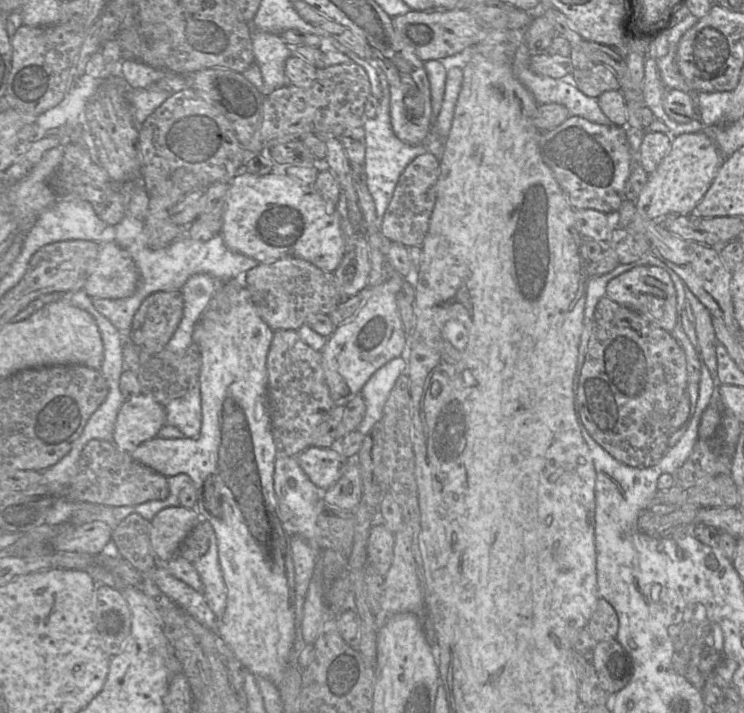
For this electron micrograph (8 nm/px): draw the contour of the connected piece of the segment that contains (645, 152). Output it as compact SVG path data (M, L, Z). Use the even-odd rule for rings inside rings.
M645 130L636 161L648 174L653 173L657 169L668 153L674 137L676 136L661 132L647 132Z

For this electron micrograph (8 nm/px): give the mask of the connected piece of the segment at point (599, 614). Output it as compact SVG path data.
M599 597L587 628L597 642L616 639L619 618L614 607L606 599Z

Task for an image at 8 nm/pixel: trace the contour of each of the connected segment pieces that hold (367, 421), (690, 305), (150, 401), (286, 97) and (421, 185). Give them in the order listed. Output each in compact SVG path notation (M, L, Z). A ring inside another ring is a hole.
M401 356L396 357L375 371L364 384L360 394L365 402L365 415L357 428L364 436L381 420L388 396L406 368L407 362Z
M685 287L685 310L689 320L695 327L704 361L710 373L716 376L717 357L715 346L717 339L712 324L712 315L705 305L687 287Z
M148 395L135 396L121 406L113 433L113 443L131 453L139 445L158 436L166 425L164 406Z
M352 63L317 69L309 87L288 84L264 97L260 134L267 148L299 139L307 133L313 133L321 139L339 139L345 130L361 128L368 120L364 107L370 95L371 83L362 66Z
M429 152L417 156L406 166L399 177L380 225L379 232L385 239L405 247L421 246L436 201L439 170L439 158Z

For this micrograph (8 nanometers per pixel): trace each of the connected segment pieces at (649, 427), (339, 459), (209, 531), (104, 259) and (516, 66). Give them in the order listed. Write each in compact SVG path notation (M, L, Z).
M604 296L595 307L592 328L584 329L581 334L574 385L577 414L590 436L619 462L631 467L649 467L669 449L671 420L688 387L687 360L671 332Z
M309 446L296 458L309 480L322 492L339 480L348 461L337 447Z
M204 522L203 527L210 546L208 551L192 564L200 577L206 602L219 619L226 607L227 589L219 564L216 534L209 522Z
M115 241L99 243L99 250L82 291L90 298L123 299L133 295L139 282L139 271L131 256Z
M524 32L514 33L514 50L512 51L513 72L538 104L560 104L568 109L570 115L579 116L600 125L614 125L602 112L597 98L586 96L576 87L572 74L568 74L562 79L536 74L529 66L531 55L524 40Z

